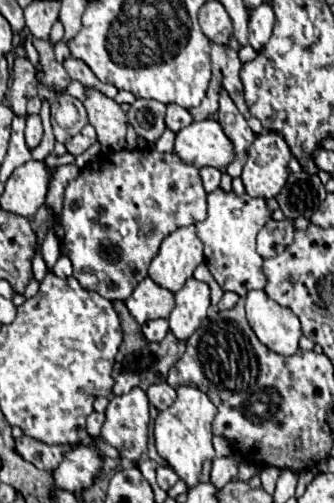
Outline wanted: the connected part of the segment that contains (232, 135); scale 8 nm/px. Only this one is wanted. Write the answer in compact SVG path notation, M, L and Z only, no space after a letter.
M220 88L220 110L218 110L218 122L224 130L224 134L230 138L230 142L234 144L234 160L230 162L230 166L226 168L226 172L234 178L240 176L242 166L246 162L246 150L248 146L254 142L254 132L248 128L246 118L238 112L236 104L230 100L230 96L226 94L226 90Z

